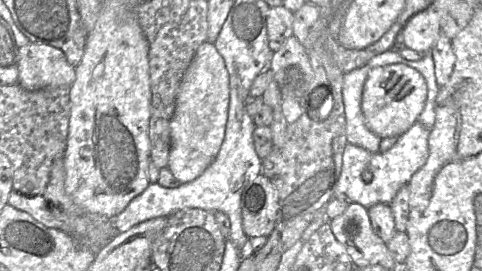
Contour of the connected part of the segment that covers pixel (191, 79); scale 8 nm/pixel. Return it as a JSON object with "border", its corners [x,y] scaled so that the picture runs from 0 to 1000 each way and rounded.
{"border":[[[421,155],[376,299],[353,446],[355,550],[346,616],[384,679],[413,657],[446,590],[467,509],[477,365],[475,277],[446,166]]]}

